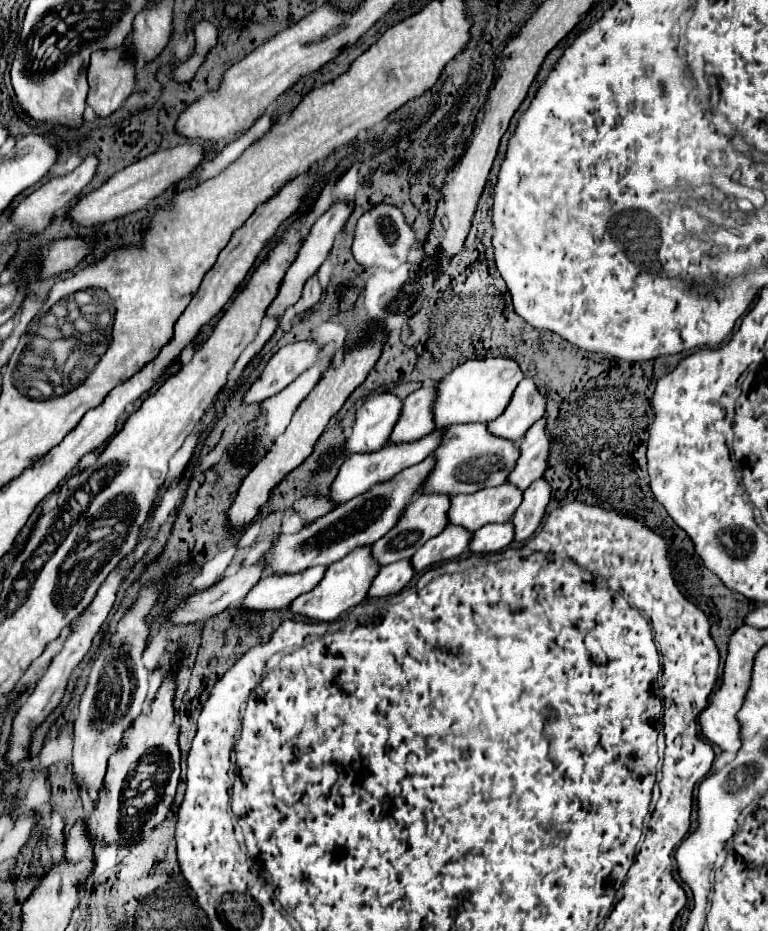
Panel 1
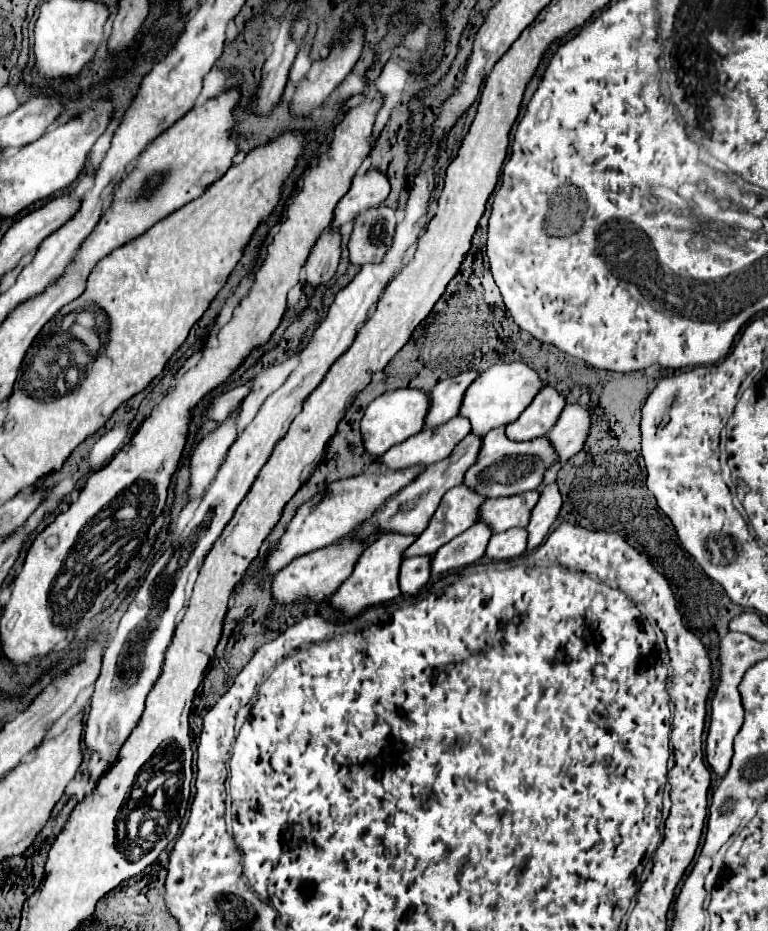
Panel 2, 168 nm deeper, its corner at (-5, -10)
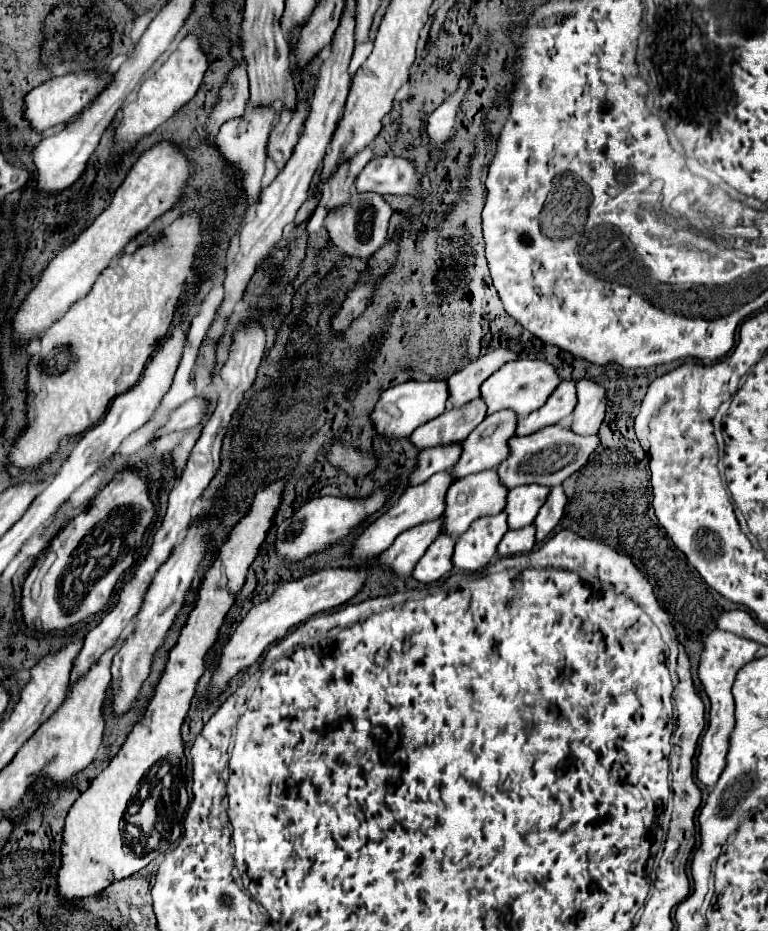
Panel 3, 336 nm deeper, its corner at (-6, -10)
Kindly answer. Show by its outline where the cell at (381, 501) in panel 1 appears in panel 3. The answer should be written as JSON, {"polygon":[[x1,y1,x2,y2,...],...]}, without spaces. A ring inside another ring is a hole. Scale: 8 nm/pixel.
{"polygon":[[499,410,489,414,467,440,463,440,463,454,453,466,453,474,463,478,481,470,497,468,507,458,507,438,515,436,517,414,513,410]]}

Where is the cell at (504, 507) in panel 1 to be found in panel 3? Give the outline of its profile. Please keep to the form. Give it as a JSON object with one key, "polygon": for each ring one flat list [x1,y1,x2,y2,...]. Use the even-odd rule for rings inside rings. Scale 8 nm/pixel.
{"polygon":[[535,484,509,490,507,506,505,506,505,512,509,516,507,518,509,528,523,528,533,524,539,508,547,500,549,490,551,490,549,486,535,486]]}

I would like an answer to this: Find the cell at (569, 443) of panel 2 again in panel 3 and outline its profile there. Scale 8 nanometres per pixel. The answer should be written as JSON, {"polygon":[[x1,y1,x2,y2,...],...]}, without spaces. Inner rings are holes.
{"polygon":[[581,378,577,382,577,398,579,398,579,404,571,416,571,430,575,434,597,434,607,412,607,390,591,378]]}

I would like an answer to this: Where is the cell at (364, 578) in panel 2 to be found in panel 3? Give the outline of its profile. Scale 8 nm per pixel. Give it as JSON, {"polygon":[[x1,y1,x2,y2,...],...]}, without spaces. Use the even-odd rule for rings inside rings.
{"polygon":[[443,516,399,534,393,546,381,554,383,568,395,572,397,576,409,576,417,560,425,554,425,550,441,532,443,532]]}

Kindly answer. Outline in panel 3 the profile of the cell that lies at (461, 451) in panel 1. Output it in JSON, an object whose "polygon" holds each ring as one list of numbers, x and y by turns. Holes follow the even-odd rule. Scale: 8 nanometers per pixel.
{"polygon":[[547,426,535,434,529,436,515,436,509,440,511,456,499,464,499,478,501,482,511,490,523,484,543,484,543,486,557,486,577,470,581,470,587,462,589,456,595,452,599,446,599,436,579,436,569,426]]}

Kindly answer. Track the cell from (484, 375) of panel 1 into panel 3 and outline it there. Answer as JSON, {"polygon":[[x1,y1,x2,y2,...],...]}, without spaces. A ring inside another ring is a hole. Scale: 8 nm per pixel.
{"polygon":[[513,360,501,366,495,374,491,374,483,386,481,386,481,396,487,402,487,414,493,414,497,410,509,408,515,410,519,416,527,416,539,406,547,402,547,398,553,394,555,386,559,386,561,376,557,374,555,366,549,364,547,360]]}

